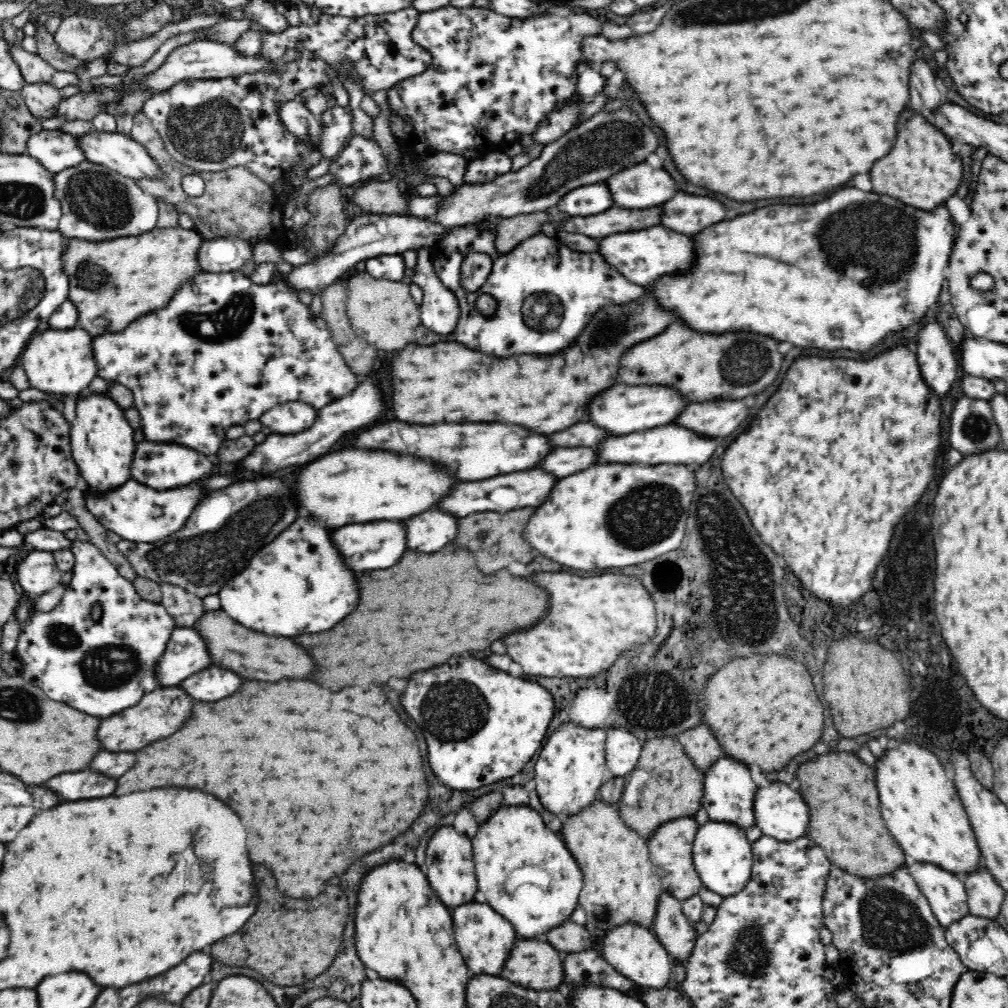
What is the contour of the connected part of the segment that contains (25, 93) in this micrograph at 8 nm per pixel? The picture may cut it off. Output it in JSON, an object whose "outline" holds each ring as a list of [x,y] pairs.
{"outline":[[[26,84],[21,90],[21,95],[36,120],[54,118],[54,112],[60,106],[58,89],[49,84]]]}

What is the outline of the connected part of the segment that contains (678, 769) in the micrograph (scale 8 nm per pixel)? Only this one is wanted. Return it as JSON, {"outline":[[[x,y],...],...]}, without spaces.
{"outline":[[[662,736],[660,739],[644,743],[636,768],[625,777],[625,788],[620,804],[617,806],[622,823],[635,830],[648,842],[660,826],[664,826],[674,819],[694,818],[702,808],[703,778],[704,774],[692,764],[678,740],[672,741],[672,739],[666,739]]]}

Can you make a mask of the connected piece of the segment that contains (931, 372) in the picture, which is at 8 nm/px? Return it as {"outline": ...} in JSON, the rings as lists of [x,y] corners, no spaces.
{"outline":[[[922,323],[916,340],[916,355],[923,381],[941,400],[950,392],[958,374],[954,350],[938,323]]]}

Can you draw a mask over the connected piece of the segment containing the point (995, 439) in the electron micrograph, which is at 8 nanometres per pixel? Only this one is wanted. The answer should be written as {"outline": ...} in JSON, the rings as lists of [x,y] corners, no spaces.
{"outline":[[[961,397],[951,415],[950,442],[964,458],[972,454],[986,454],[1003,450],[1000,427],[985,400]]]}

